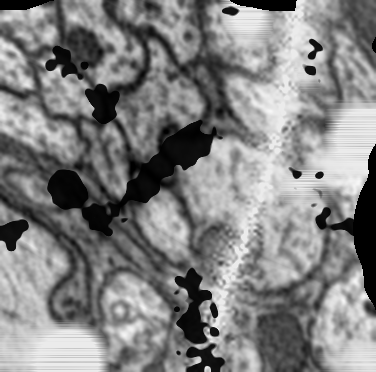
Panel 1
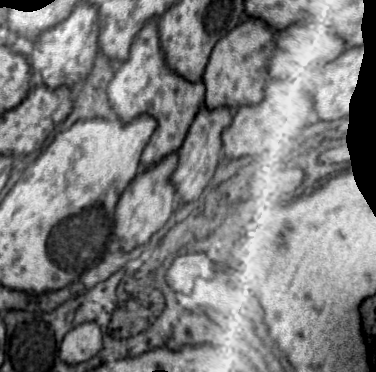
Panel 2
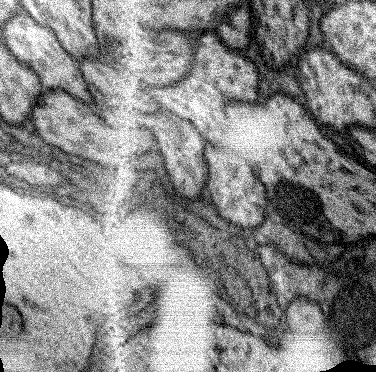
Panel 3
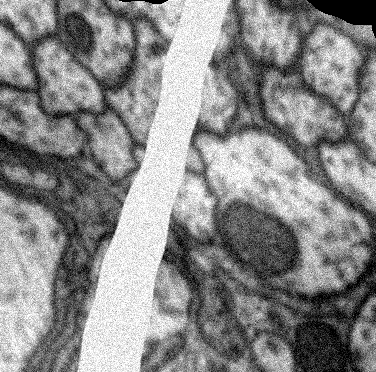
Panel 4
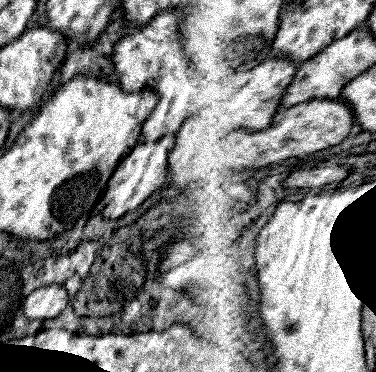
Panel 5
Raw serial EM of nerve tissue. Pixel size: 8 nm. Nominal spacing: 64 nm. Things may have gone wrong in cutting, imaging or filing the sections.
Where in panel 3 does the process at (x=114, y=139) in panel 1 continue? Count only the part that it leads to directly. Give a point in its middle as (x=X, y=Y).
(x=183, y=146)

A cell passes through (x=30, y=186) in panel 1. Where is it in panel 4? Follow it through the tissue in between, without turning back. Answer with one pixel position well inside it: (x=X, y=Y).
(x=36, y=179)

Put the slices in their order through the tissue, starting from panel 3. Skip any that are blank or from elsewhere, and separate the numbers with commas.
3, 5, 2, 4, 1

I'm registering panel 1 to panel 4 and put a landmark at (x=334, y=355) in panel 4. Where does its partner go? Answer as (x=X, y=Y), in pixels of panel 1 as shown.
(x=296, y=352)

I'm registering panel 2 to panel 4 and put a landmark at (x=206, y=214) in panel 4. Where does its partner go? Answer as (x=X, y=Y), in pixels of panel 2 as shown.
(x=132, y=212)

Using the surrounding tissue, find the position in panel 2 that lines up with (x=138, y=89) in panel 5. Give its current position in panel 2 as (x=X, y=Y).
(x=131, y=127)

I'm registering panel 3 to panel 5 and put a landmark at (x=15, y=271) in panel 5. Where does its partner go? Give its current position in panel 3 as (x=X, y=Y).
(x=349, y=279)

